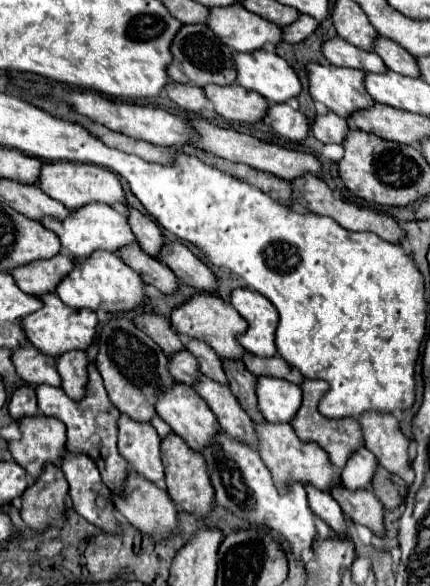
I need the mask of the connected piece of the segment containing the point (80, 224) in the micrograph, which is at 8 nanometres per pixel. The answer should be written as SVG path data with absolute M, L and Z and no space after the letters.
M106 203L82 205L82 207L74 209L74 211L70 211L70 215L66 219L56 219L56 217L46 215L44 219L40 219L40 223L58 235L60 245L72 257L86 257L96 249L118 253L120 247L124 247L128 243L136 243L136 237L132 235L132 229L128 227L126 217L120 211L116 211L114 207L106 205Z

